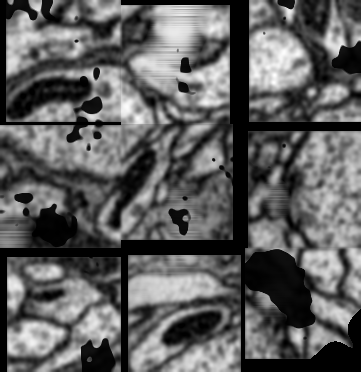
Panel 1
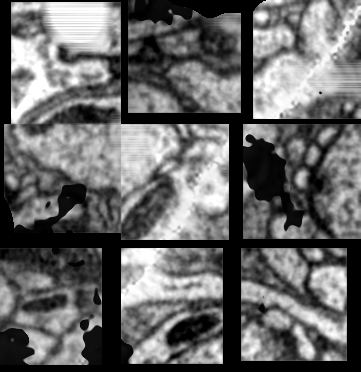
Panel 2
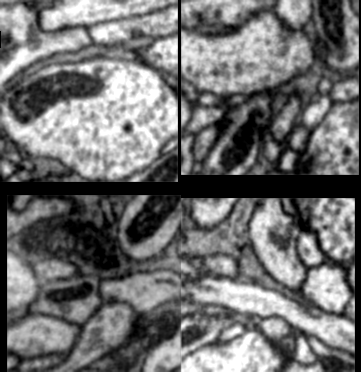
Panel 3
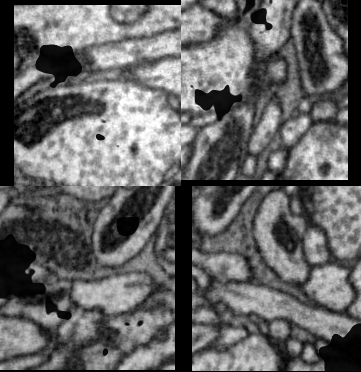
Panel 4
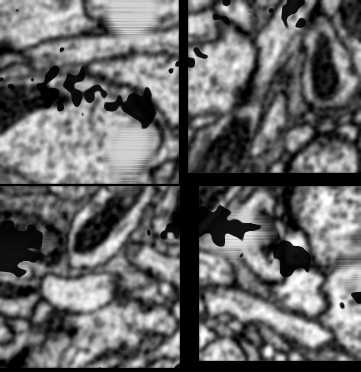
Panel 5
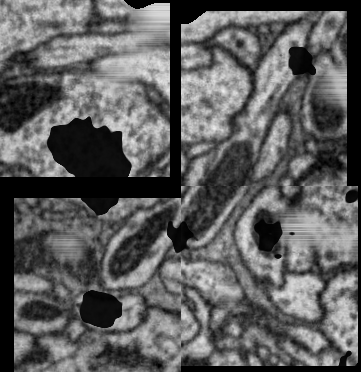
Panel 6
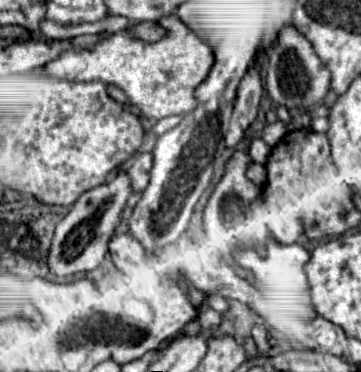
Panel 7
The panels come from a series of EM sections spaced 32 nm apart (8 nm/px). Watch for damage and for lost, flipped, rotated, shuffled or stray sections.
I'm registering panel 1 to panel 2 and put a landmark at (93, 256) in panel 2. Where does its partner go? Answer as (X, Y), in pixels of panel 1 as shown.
(91, 239)

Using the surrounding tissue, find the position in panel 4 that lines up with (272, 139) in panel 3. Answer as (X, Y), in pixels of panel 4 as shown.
(249, 157)

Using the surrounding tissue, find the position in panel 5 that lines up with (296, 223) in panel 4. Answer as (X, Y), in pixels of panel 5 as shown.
(277, 227)

